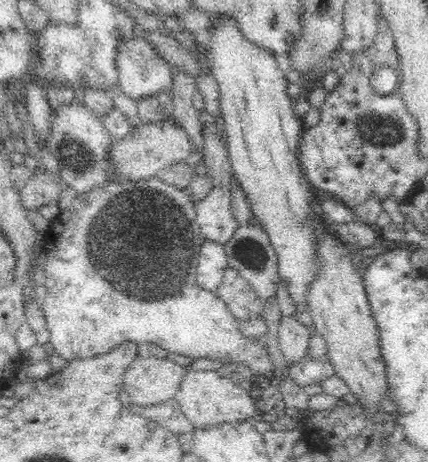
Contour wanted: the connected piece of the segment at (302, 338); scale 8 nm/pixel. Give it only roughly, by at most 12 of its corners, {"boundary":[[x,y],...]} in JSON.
{"boundary":[[294,315],[282,316],[278,342],[288,364],[305,356],[312,337]]}

